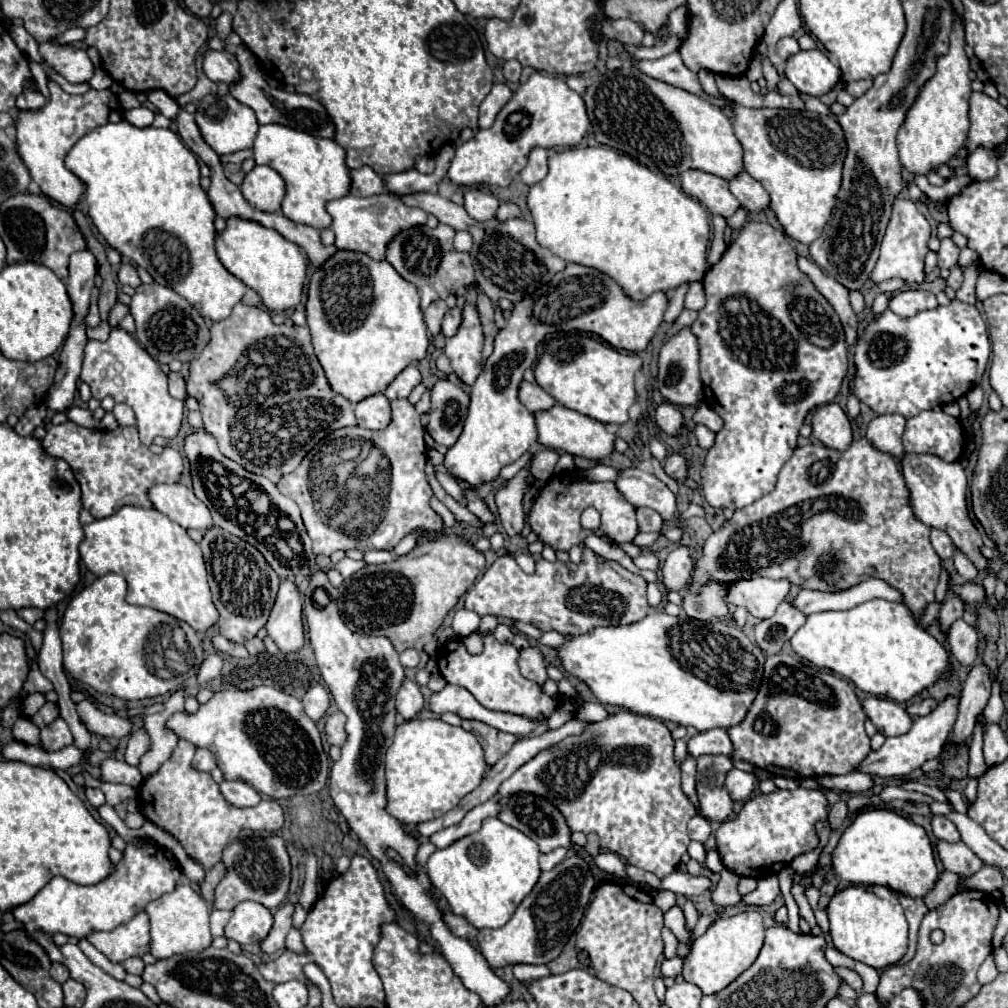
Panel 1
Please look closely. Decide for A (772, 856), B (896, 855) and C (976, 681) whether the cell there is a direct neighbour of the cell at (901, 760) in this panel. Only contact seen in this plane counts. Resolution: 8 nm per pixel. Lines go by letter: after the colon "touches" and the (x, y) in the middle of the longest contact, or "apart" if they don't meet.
A: apart
B: apart
C: touches (955, 719)

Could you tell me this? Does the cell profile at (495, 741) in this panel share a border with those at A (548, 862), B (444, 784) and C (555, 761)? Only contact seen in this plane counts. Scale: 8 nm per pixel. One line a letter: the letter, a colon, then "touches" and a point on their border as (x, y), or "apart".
A: apart
B: touches (478, 741)
C: apart

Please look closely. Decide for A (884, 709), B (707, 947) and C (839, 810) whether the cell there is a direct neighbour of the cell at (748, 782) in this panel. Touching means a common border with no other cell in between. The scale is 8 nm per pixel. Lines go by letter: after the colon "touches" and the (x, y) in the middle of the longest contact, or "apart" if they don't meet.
A: apart
B: apart
C: apart

